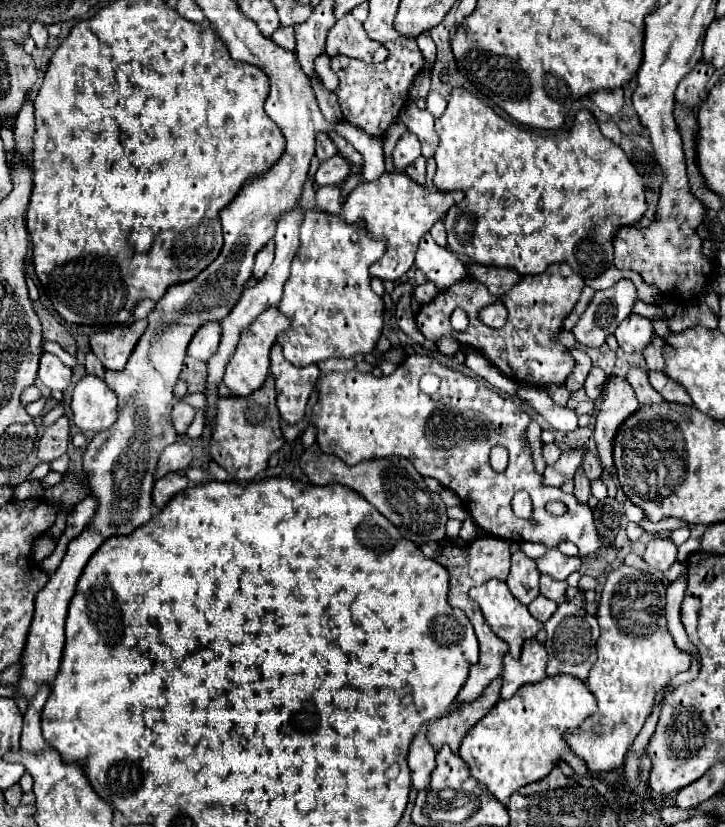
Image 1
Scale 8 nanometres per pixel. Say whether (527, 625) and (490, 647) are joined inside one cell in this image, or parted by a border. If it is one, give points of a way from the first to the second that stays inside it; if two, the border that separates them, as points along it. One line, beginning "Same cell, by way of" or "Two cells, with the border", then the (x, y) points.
Two cells, with the border (467, 598), (475, 600), (478, 604), (491, 630), (503, 642), (506, 642), (508, 653)

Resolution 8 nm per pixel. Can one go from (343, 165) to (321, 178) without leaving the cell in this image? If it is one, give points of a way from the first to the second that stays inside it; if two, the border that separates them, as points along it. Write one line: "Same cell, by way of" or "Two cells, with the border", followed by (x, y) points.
Same cell, by way of (324, 179)

